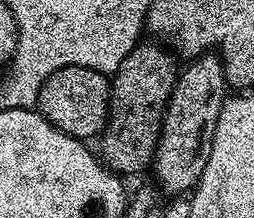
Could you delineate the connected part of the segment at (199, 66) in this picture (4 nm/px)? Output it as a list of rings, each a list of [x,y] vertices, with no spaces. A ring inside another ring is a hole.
[[[206,54],[190,59],[186,64],[189,65],[180,69],[173,93],[165,107],[161,137],[151,165],[151,172],[157,175],[157,180],[161,183],[160,191],[170,192],[168,195],[173,198],[197,187],[203,166],[207,166],[207,158],[211,154],[219,110],[227,99],[227,81],[220,56]]]

